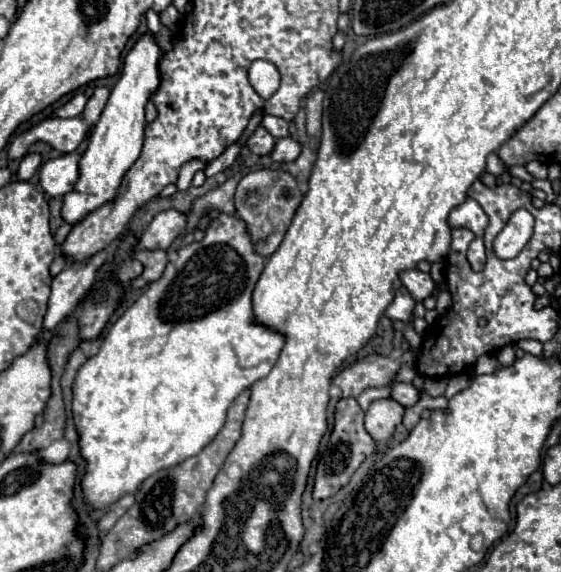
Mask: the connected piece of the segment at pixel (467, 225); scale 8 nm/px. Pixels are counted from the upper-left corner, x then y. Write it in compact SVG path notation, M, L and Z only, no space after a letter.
M467 199L463 205L455 207L451 213L449 213L449 227L451 229L471 229L475 235L483 235L489 219L485 215L485 211L481 209L481 205L473 199Z

